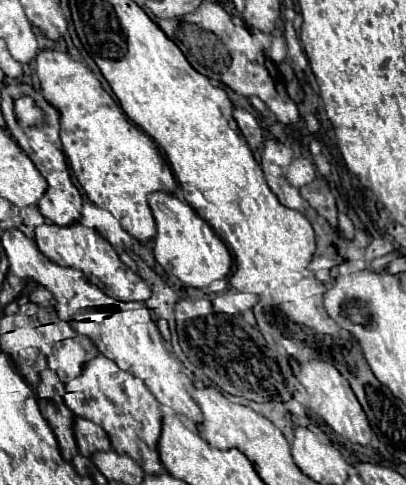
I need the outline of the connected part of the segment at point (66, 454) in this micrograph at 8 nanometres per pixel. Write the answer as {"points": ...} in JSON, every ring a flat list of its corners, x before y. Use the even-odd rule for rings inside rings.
{"points":[[51,401,55,405,49,405,47,411,47,421,51,423,51,429,55,431,61,455,65,461,71,461,77,455,77,443,75,443,75,435,73,435,73,421,75,415,59,401]]}

